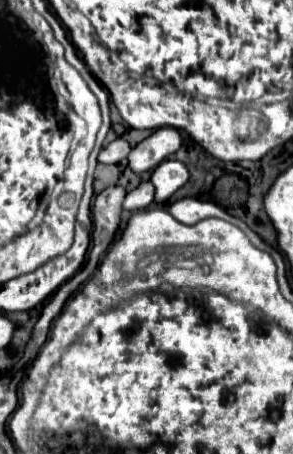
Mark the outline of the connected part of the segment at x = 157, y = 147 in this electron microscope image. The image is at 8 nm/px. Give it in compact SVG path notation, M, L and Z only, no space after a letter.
M159 128L131 150L129 166L135 172L157 168L163 160L167 160L167 156L175 154L179 146L181 146L181 134L175 128Z

